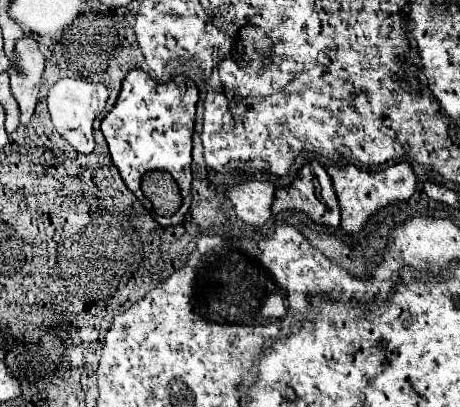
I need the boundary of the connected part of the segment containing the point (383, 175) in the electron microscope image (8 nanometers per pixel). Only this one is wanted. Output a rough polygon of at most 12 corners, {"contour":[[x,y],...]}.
{"contour":[[407,163],[383,171],[329,167],[341,229],[359,233],[383,207],[409,199]]}

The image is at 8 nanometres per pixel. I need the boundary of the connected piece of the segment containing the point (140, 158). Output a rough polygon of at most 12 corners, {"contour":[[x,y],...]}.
{"contour":[[133,69],[101,131],[113,165],[147,207],[141,179],[167,171],[191,207],[197,85]]}

